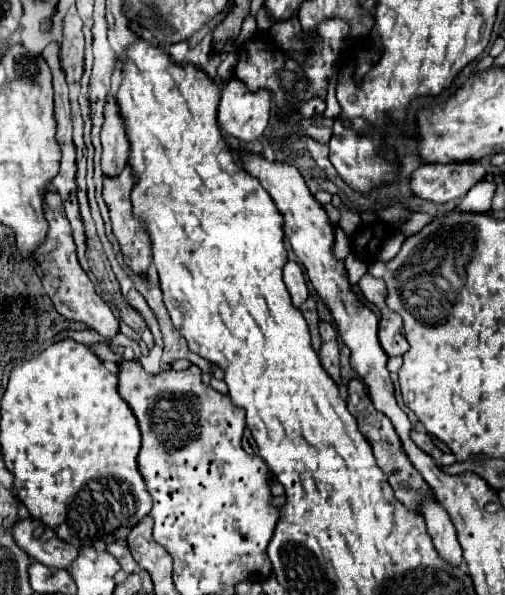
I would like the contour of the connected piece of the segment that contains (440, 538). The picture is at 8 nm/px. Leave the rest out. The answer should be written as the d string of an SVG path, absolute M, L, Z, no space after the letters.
M431 497L421 501L421 513L427 523L427 533L431 535L433 545L439 551L439 555L451 565L461 565L463 561L461 547L455 535L455 527L449 519L449 513Z

